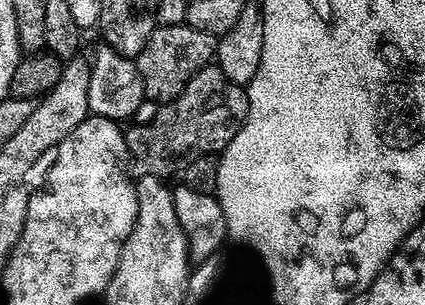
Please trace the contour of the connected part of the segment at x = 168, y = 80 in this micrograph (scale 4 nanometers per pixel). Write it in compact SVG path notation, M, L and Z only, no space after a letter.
M186 22L178 25L156 26L141 52L135 57L136 69L142 78L145 97L155 100L157 105L169 104L174 98L178 98L178 94L182 94L182 90L190 82L190 78L194 78L194 74L198 74L203 68L209 67L213 63L217 43L217 37L206 34L197 28L191 28Z

